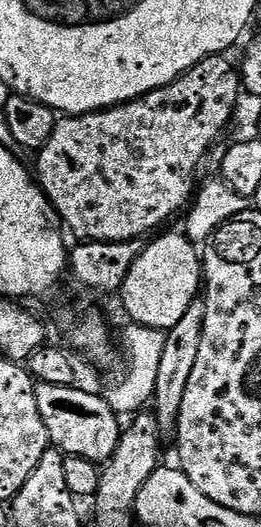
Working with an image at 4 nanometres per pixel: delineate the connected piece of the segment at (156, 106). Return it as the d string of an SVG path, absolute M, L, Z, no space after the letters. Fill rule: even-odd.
M224 55L215 57L207 57L202 59L194 67L190 67L190 71L186 71L178 79L174 79L174 83L170 83L166 87L158 87L158 91L150 91L146 95L142 95L138 99L128 101L124 105L115 105L109 109L99 109L97 113L83 113L77 117L67 115L61 116L56 122L54 131L50 135L50 139L46 139L46 143L35 154L36 169L34 165L34 173L38 178L38 184L44 190L44 194L48 196L48 201L59 220L66 226L67 232L74 236L80 237L81 242L86 241L135 241L143 238L143 233L151 234L153 231L159 230L163 221L168 221L180 208L183 210L185 206L193 200L194 190L197 188L196 172L200 169L200 164L204 161L204 156L208 153L208 148L215 143L220 137L220 132L224 128L229 128L230 122L233 120L236 100L242 92L240 84L240 75L235 64L228 62L229 58Z

